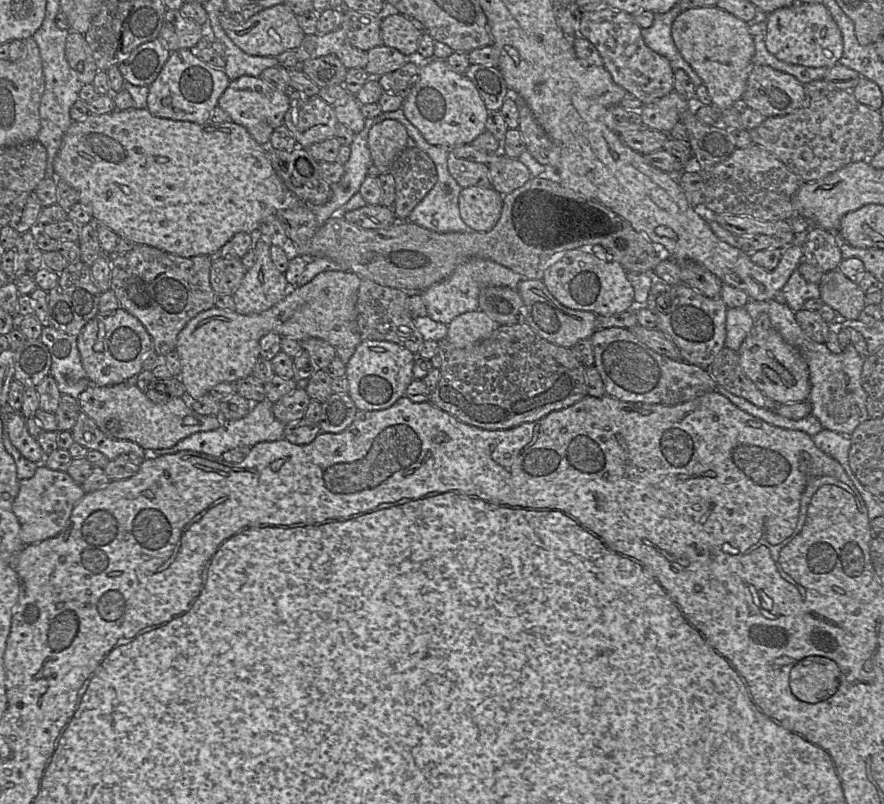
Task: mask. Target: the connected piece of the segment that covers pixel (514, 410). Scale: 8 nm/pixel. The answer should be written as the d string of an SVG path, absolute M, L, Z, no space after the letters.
M525 322L500 325L488 338L467 348L457 348L447 338L438 344L441 378L431 390L429 401L466 424L487 430L510 429L571 406L587 395L585 367L570 348L548 342Z

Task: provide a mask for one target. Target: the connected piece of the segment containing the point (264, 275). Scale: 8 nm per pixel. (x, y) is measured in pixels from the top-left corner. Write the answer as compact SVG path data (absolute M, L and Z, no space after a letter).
M255 237L253 250L255 264L246 271L234 292L235 311L242 315L264 312L283 300L290 285L274 265L270 255L271 244L263 237Z

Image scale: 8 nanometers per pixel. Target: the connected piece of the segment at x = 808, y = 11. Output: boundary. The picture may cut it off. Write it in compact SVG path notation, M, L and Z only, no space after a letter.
M819 3L792 4L768 14L765 44L777 59L806 67L830 68L843 54L840 29L829 10Z

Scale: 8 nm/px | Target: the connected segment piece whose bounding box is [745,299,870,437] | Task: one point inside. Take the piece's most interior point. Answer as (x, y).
(838, 400)

